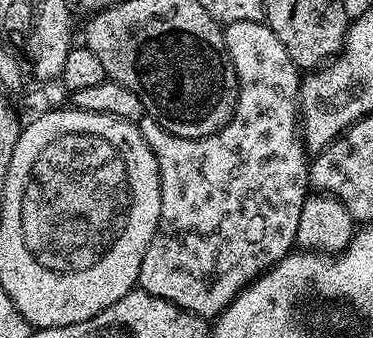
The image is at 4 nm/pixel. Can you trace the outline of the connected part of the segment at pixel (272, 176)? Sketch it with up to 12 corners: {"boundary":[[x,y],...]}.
{"boundary":[[224,26],[218,133],[139,122],[159,223],[137,285],[206,319],[294,252],[297,65]]}

